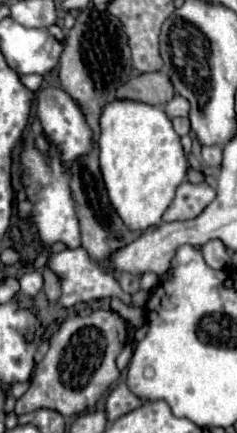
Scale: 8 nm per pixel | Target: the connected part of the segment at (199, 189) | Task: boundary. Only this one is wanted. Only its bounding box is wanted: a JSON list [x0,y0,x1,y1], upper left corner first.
[164,181,216,221]

